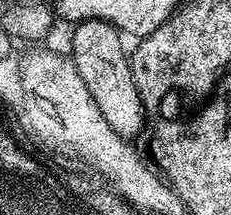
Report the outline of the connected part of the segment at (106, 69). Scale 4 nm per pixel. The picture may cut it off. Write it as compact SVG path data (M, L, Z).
M85 18L73 29L69 54L78 68L78 73L86 85L94 103L119 137L127 141L143 129L146 113L140 89L134 83L132 67L122 45L122 35L112 22L104 18Z

